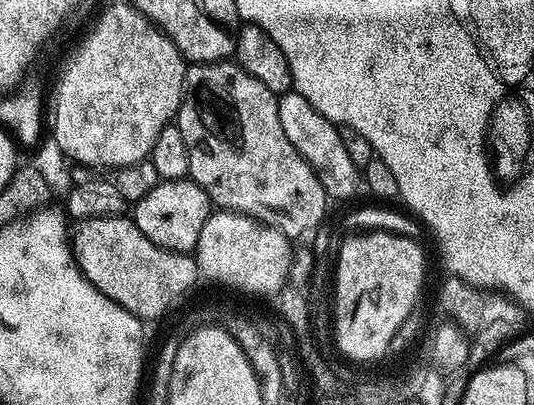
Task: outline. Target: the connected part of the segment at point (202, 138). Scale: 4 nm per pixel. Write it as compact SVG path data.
M219 62L216 64L191 63L186 70L186 87L182 93L182 104L178 108L176 123L180 134L184 134L184 143L188 145L189 179L193 180L195 184L200 185L204 190L204 194L208 194L210 203L215 209L238 212L241 216L251 216L253 220L258 220L261 224L267 224L276 230L280 230L280 234L284 234L286 239L291 242L297 242L297 240L302 240L298 242L306 242L309 236L317 234L318 227L321 226L322 219L326 216L327 194L320 186L314 169L299 154L296 146L292 146L292 142L288 142L288 138L284 134L284 126L280 126L278 96L272 90L268 90L268 86L264 86L264 82L258 81L257 78L252 78L252 74L245 72L236 62Z

